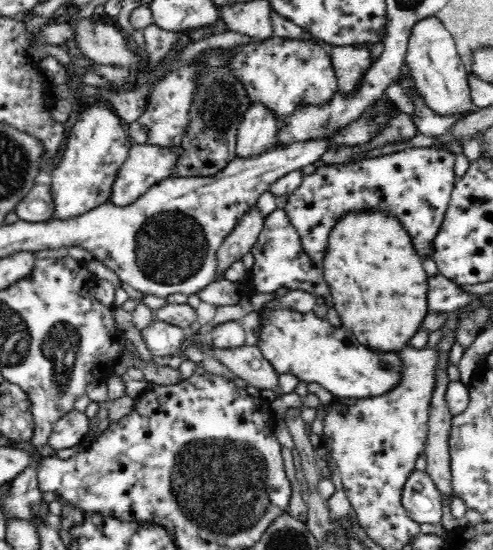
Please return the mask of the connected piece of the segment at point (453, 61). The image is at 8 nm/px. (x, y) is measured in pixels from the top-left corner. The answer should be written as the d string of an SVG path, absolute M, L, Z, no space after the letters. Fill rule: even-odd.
M434 16L425 17L415 24L408 39L405 62L409 65L412 79L418 95L424 104L439 117L465 117L476 110L471 99L469 73L463 64L459 52L455 49L455 40L445 26Z

